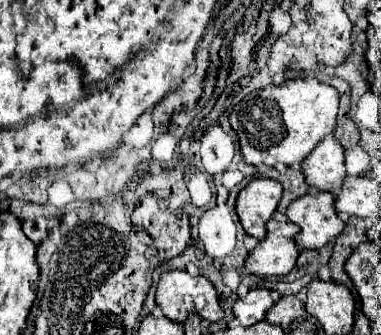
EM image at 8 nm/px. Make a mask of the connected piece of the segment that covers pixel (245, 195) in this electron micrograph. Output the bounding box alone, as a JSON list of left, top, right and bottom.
[236,178,282,240]

